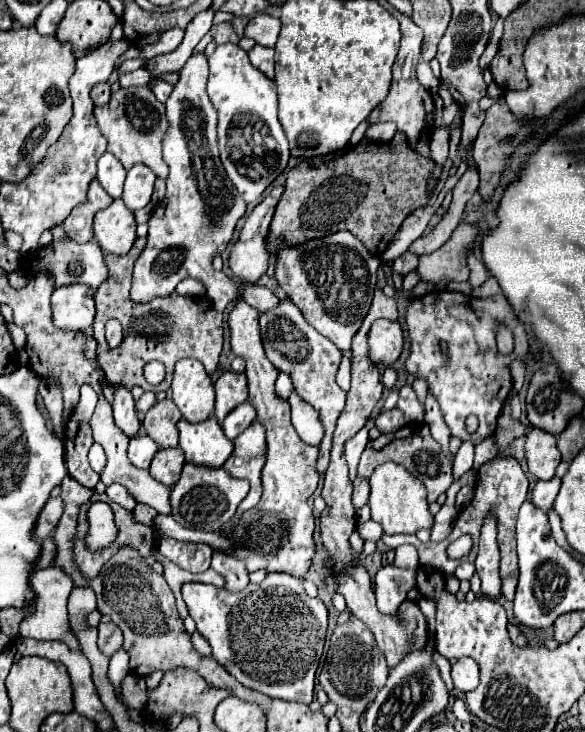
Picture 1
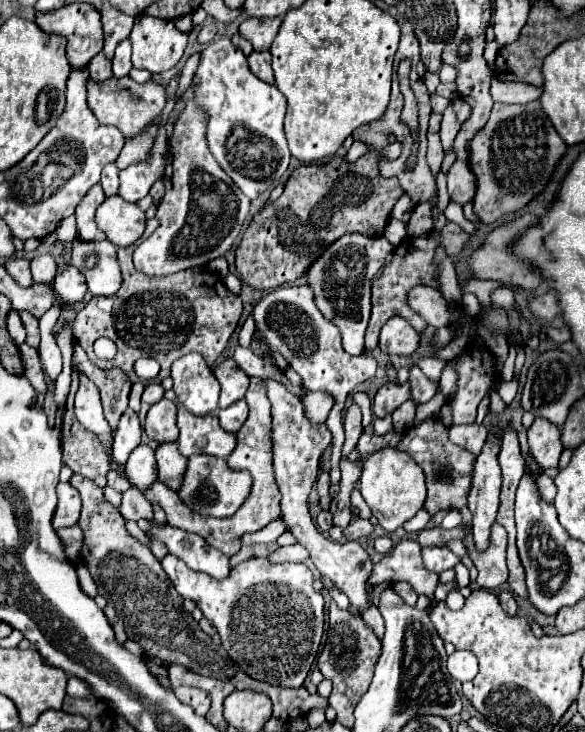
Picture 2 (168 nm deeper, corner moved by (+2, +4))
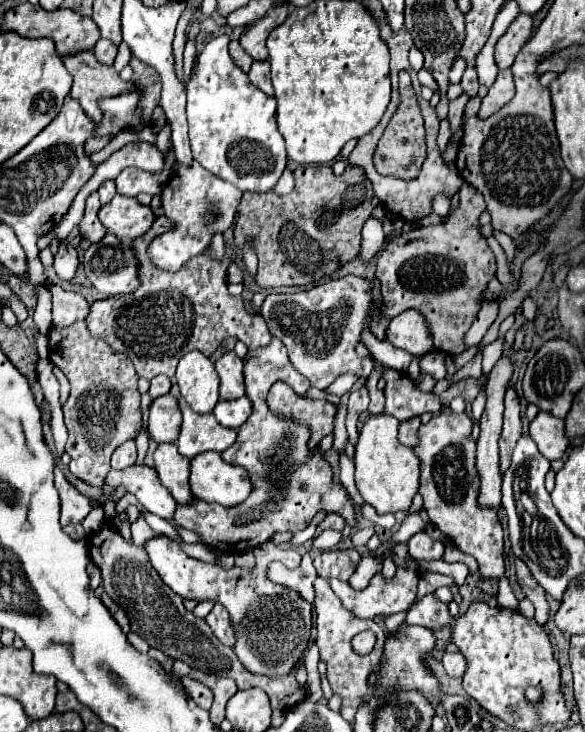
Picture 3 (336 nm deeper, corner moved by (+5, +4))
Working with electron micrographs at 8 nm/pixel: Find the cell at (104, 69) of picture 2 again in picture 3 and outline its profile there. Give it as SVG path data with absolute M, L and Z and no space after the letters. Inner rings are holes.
M99 40L95 44L95 56L103 64L113 64L113 60L117 56L117 44L113 44L111 40Z

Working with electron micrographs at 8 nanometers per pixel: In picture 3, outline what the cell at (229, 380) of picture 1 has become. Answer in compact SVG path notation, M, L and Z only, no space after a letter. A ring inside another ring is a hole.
M225 352L217 362L215 362L217 374L221 378L221 390L219 396L221 400L233 400L241 398L245 394L245 384L243 384L243 360L235 352Z

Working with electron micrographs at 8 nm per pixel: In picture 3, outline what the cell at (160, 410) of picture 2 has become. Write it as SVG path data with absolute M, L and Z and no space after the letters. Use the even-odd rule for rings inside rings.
M171 394L159 396L151 404L149 412L149 436L161 444L161 442L175 442L181 428L181 410L177 406L177 398Z

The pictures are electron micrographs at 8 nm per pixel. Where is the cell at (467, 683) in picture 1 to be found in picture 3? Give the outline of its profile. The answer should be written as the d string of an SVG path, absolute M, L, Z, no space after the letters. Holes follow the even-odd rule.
M445 652L445 654L443 654L443 666L445 666L445 672L447 672L449 676L453 676L453 678L459 678L459 676L465 674L465 670L467 670L465 664L467 664L467 660L463 658L461 652L457 652L457 654Z

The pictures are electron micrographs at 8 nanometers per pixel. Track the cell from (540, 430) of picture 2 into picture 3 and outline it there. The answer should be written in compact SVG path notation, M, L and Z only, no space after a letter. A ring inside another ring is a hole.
M539 412L537 418L529 424L529 434L547 460L559 460L569 446L569 438L565 436L565 422L553 414Z

